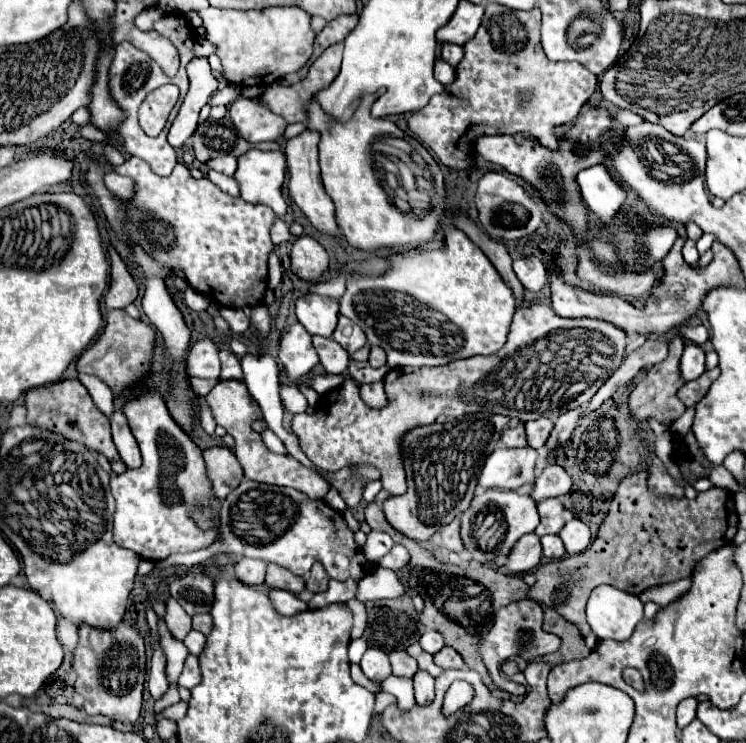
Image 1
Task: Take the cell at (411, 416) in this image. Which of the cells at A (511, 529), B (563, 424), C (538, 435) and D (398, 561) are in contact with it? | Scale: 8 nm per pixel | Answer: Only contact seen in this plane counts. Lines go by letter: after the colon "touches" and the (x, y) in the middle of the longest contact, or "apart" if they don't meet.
A: apart
B: touches (566, 411)
C: touches (540, 417)
D: apart

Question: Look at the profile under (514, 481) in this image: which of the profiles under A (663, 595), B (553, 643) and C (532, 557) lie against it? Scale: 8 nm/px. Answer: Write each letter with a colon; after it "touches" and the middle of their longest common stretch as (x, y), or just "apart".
A: apart
B: apart
C: apart

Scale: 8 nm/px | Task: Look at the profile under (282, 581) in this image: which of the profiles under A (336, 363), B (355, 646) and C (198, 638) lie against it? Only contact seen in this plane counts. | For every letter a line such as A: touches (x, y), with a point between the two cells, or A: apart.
A: apart
B: apart
C: apart

